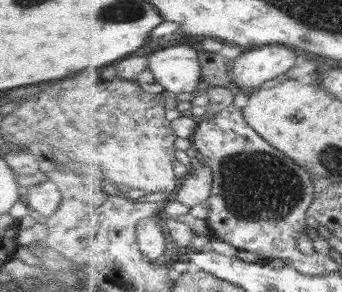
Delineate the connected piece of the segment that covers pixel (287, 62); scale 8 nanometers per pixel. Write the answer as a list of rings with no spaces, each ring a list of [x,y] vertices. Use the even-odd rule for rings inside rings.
[[[268,45],[254,47],[229,63],[232,87],[237,90],[253,91],[270,79],[276,79],[297,64],[298,55],[291,47]]]

